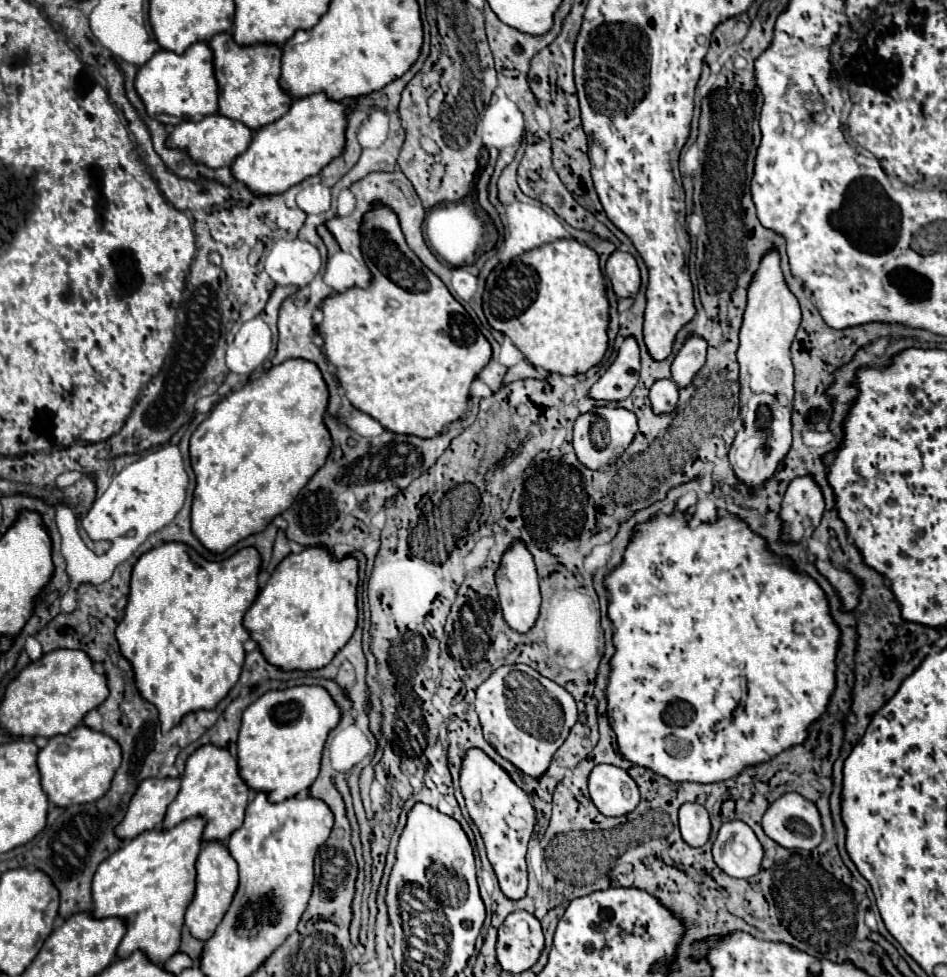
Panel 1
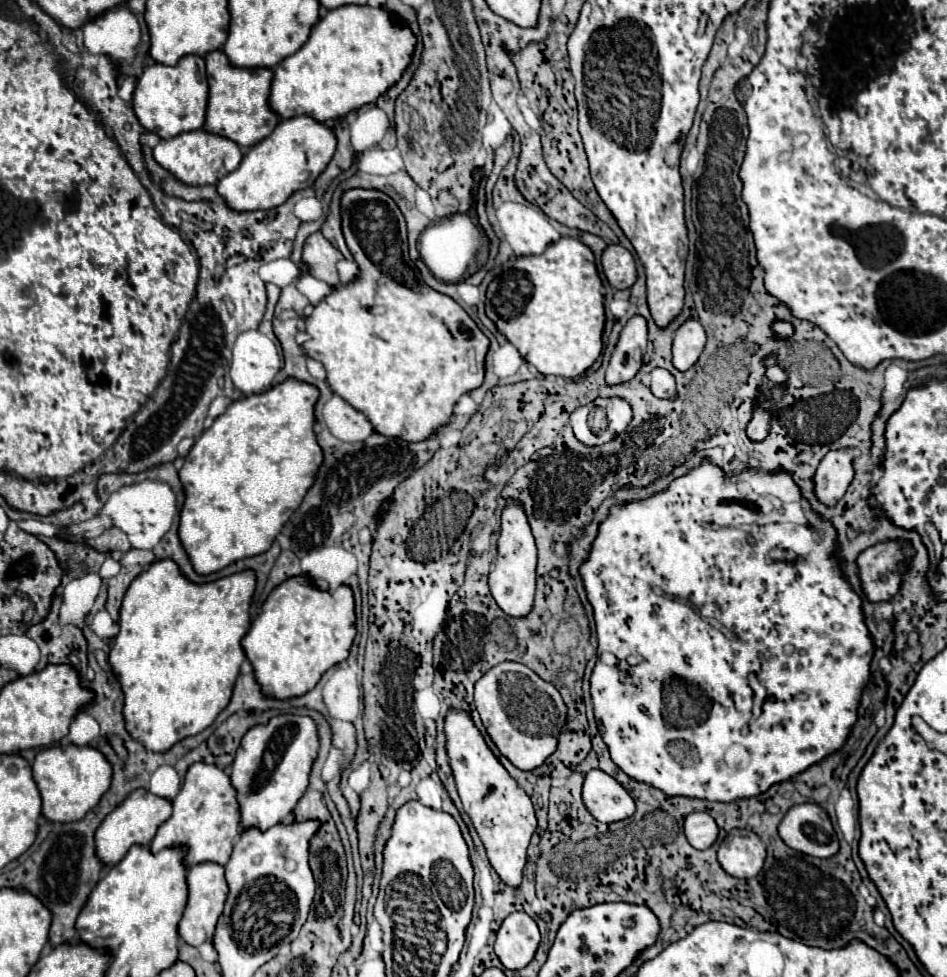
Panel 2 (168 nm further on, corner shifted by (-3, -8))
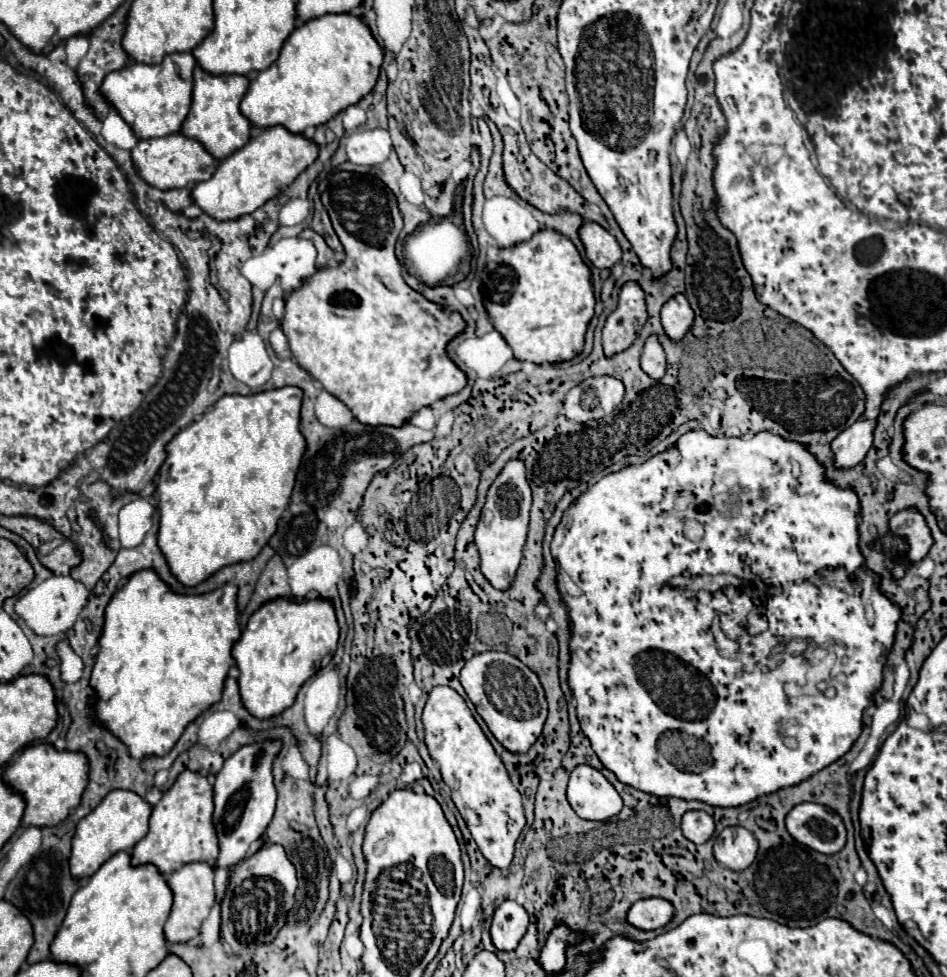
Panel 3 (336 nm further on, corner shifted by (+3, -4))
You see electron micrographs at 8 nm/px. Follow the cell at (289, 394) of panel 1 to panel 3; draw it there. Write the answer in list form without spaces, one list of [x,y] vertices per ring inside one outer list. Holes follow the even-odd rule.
[[[282,387],[282,389],[272,389],[256,395],[224,395],[220,401],[214,403],[210,411],[206,411],[198,421],[186,425],[180,429],[168,443],[166,443],[166,459],[158,469],[158,483],[156,483],[156,499],[158,499],[158,513],[160,513],[160,529],[158,529],[158,545],[160,551],[164,553],[164,559],[168,561],[168,567],[172,575],[186,587],[194,587],[220,571],[222,567],[240,563],[240,561],[252,561],[260,549],[268,543],[268,539],[276,531],[276,523],[282,515],[282,511],[288,507],[290,495],[292,495],[292,485],[296,479],[296,469],[300,465],[300,459],[306,449],[306,441],[298,429],[300,425],[300,405],[302,405],[302,389],[298,387]]]

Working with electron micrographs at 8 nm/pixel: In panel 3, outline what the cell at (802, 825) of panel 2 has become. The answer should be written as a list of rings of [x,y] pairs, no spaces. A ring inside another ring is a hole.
[[[796,805],[786,817],[786,827],[796,841],[824,855],[834,855],[846,845],[846,827],[842,817],[826,805]]]

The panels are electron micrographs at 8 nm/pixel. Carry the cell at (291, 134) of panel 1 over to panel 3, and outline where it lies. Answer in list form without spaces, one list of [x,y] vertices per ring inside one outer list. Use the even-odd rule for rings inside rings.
[[[276,125],[256,133],[242,149],[220,161],[214,175],[208,181],[194,185],[190,195],[194,205],[218,221],[240,219],[276,197],[276,193],[288,187],[308,165],[316,161],[316,157],[318,149],[310,139],[288,133],[284,127]]]

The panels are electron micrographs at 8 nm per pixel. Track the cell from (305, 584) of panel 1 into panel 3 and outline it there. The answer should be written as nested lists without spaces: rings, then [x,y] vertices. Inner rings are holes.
[[[274,599],[258,609],[240,641],[232,647],[232,657],[238,657],[238,685],[244,707],[258,719],[270,719],[288,709],[302,683],[316,673],[316,663],[334,655],[338,645],[338,623],[334,607],[328,601],[290,601]]]

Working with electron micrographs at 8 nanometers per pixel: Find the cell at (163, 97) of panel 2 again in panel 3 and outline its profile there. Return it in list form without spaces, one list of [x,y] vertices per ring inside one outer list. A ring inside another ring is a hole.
[[[172,53],[158,65],[130,63],[116,73],[108,73],[100,85],[100,95],[132,127],[138,139],[164,137],[178,133],[192,101],[192,71],[196,61],[192,53]]]

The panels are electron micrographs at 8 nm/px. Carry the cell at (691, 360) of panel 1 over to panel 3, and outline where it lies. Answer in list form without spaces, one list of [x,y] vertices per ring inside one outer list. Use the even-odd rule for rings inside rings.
[[[682,293],[670,297],[662,305],[660,315],[662,315],[662,325],[670,337],[684,337],[684,333],[692,327],[694,321],[694,313]]]

